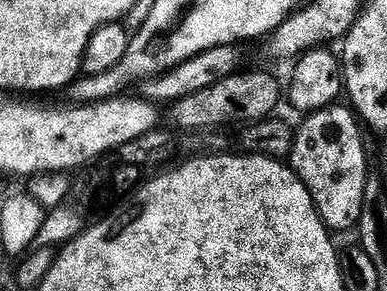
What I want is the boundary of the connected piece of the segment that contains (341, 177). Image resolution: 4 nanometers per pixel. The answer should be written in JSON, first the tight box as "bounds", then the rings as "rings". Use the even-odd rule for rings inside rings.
{"bounds":[290,103,370,230],"rings":[[[344,103],[309,113],[301,121],[304,122],[300,130],[291,138],[290,168],[300,176],[306,191],[310,191],[320,218],[329,230],[355,230],[366,208],[364,192],[370,178],[368,153],[360,134],[361,122]]]}

